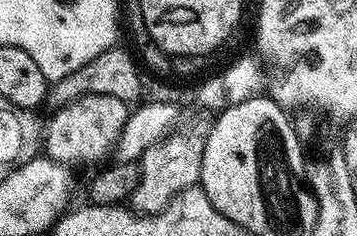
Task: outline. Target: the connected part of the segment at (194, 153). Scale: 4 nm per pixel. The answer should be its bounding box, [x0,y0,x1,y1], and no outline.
[131,125,206,214]

